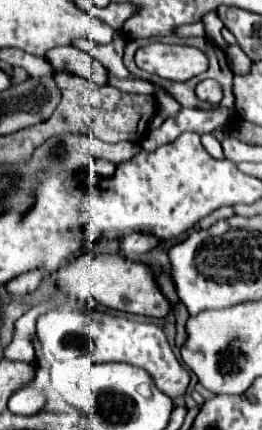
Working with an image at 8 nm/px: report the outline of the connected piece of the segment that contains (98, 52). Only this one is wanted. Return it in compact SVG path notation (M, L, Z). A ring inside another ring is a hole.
M118 31L118 35L114 35L114 41L112 41L112 49L106 49L106 47L100 47L88 39L74 39L72 41L74 47L80 47L82 51L86 51L88 55L92 55L94 59L98 59L110 73L114 73L116 77L132 77L128 73L128 69L124 67L122 63L122 51L124 51L124 35Z

